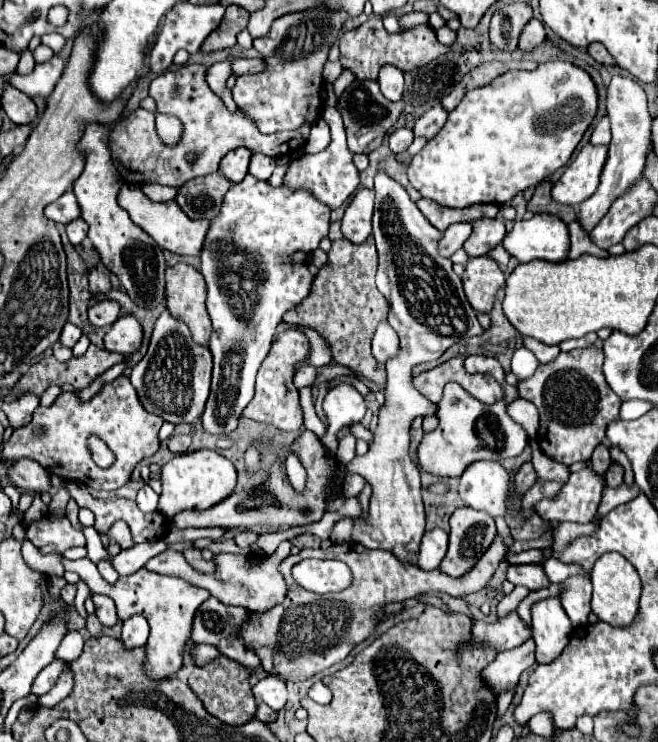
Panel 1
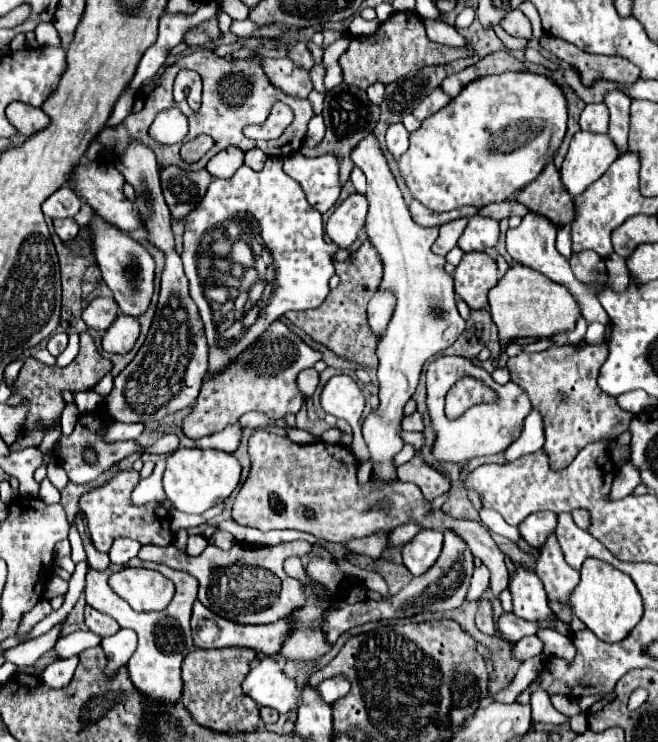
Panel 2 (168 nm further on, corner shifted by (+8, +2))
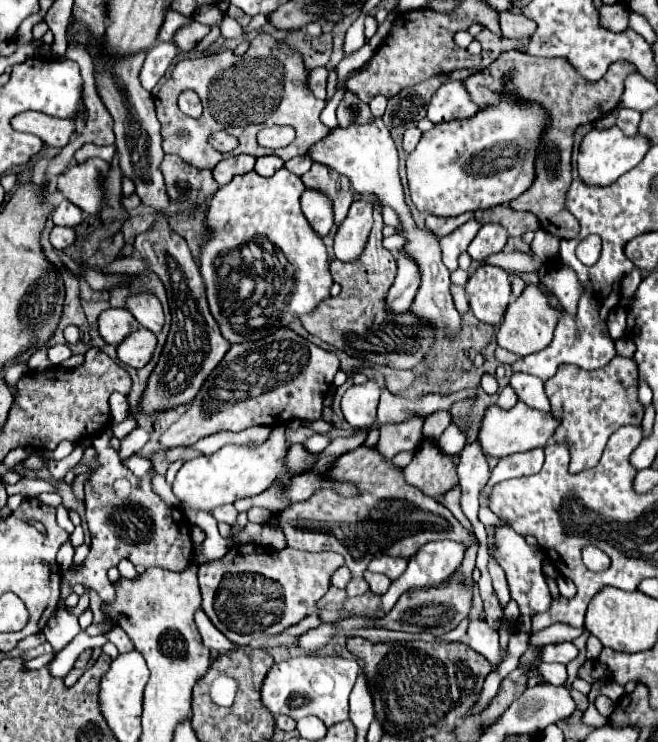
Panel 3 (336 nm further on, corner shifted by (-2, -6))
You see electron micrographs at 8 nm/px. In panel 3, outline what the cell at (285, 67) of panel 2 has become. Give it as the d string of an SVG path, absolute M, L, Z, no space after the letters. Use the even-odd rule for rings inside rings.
M326 68L308 70L308 80L306 80L308 82L308 88L320 100L326 100L326 80L328 80L328 70Z

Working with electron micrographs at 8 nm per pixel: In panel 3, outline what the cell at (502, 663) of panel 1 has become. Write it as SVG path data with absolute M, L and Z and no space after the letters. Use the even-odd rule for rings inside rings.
M562 642L562 644L548 644L546 648L542 648L540 660L542 662L562 662L562 664L568 664L576 656L578 656L576 646L572 642Z

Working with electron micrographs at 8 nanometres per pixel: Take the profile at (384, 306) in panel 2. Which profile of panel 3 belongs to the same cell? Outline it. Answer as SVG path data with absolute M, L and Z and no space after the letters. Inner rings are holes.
M398 256L398 276L388 290L386 304L392 314L404 314L410 310L410 304L414 300L414 292L418 290L418 268L406 260L406 256Z

